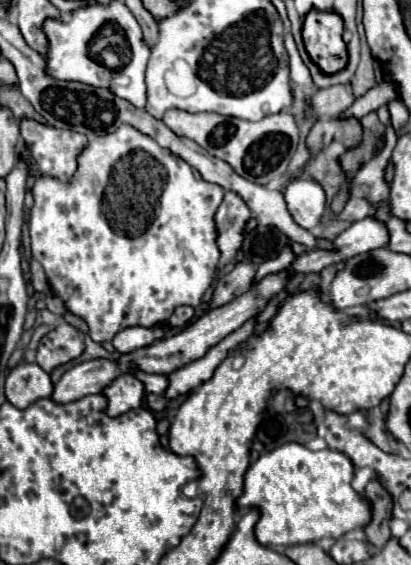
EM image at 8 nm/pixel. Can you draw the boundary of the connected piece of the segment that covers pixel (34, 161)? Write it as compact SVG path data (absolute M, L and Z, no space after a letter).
M21 119L19 121L19 127L21 127L21 137L23 141L27 143L27 147L31 149L31 163L29 163L29 171L33 171L35 175L53 175L53 177L59 177L63 181L67 181L77 163L77 155L79 151L83 149L83 145L87 143L85 135L81 133L73 133L73 131L63 131L63 129L55 129L55 127L47 127L47 125L41 125L37 121L31 121L31 119Z

